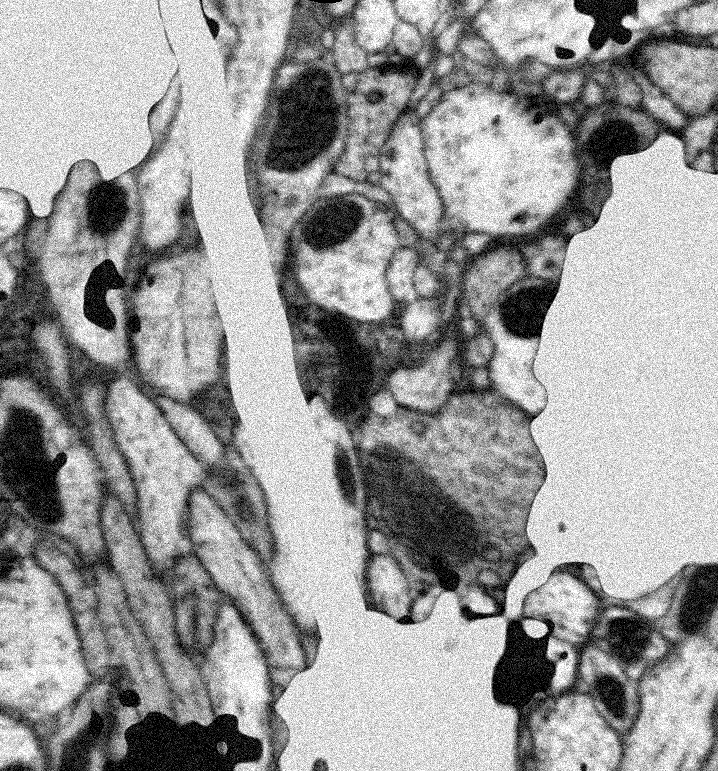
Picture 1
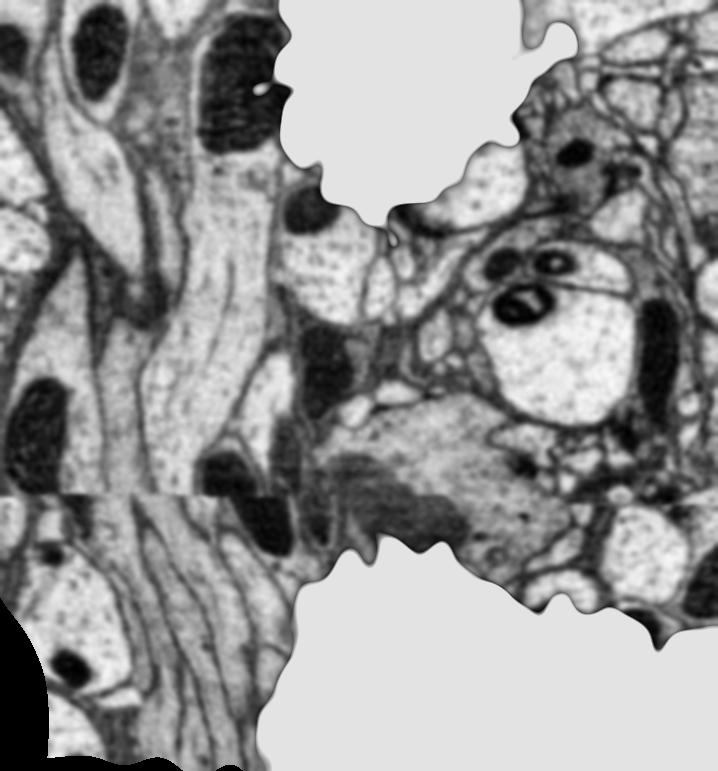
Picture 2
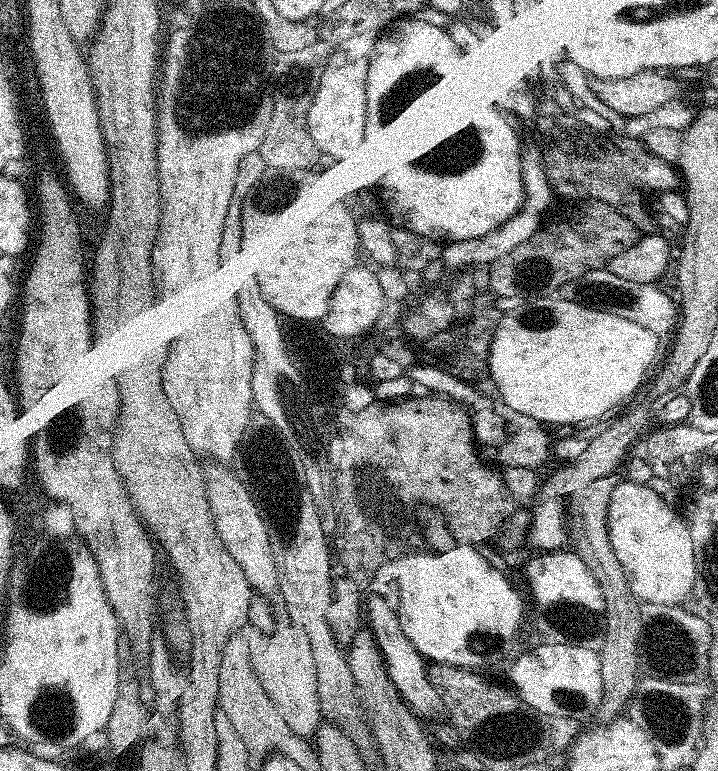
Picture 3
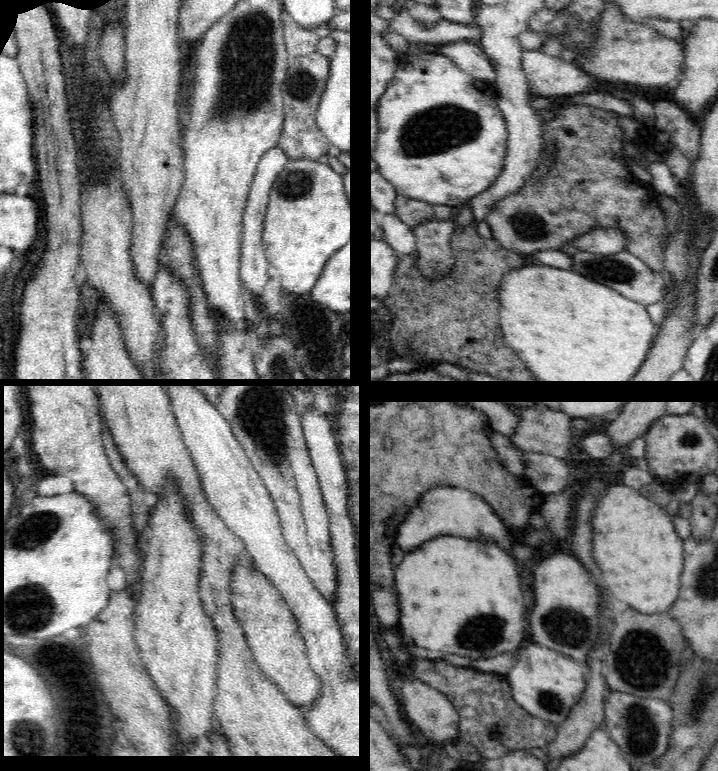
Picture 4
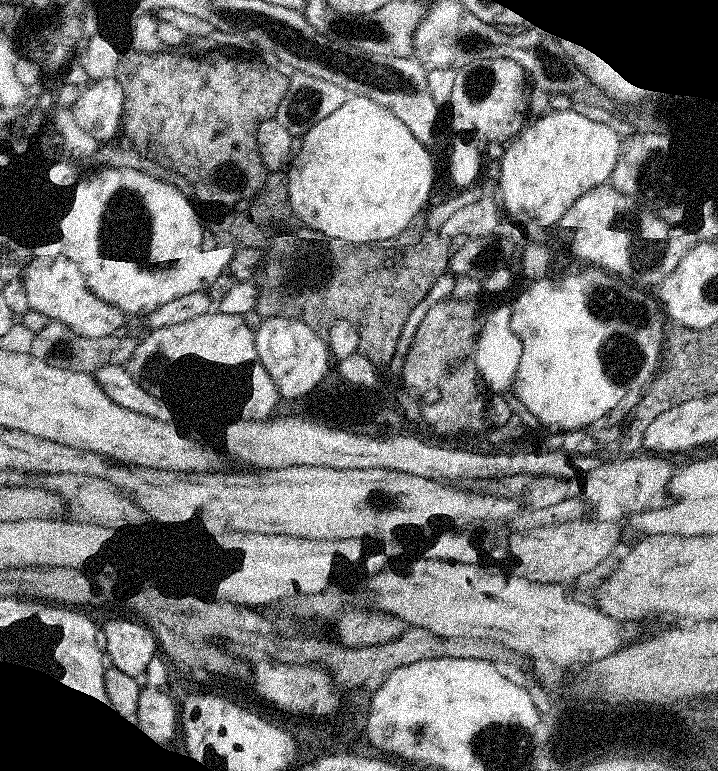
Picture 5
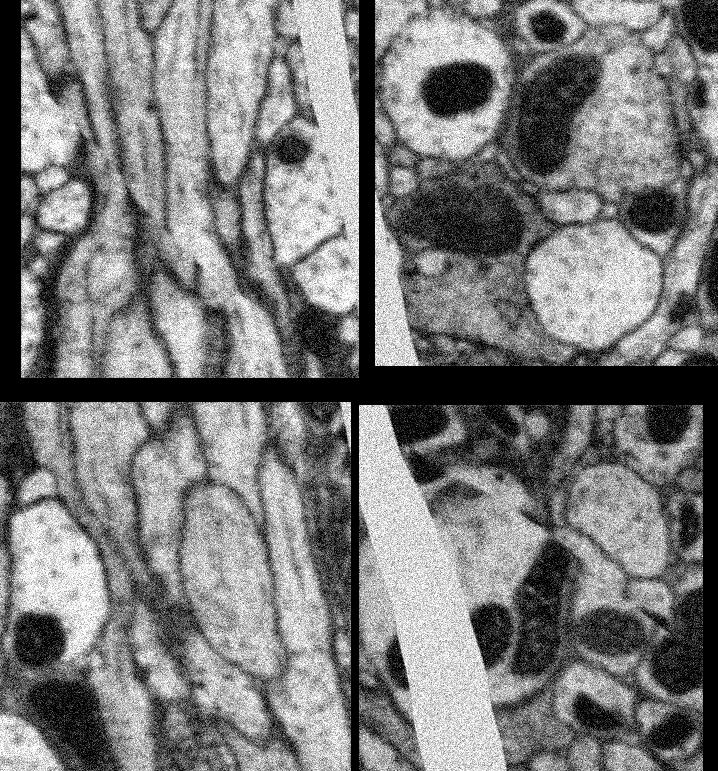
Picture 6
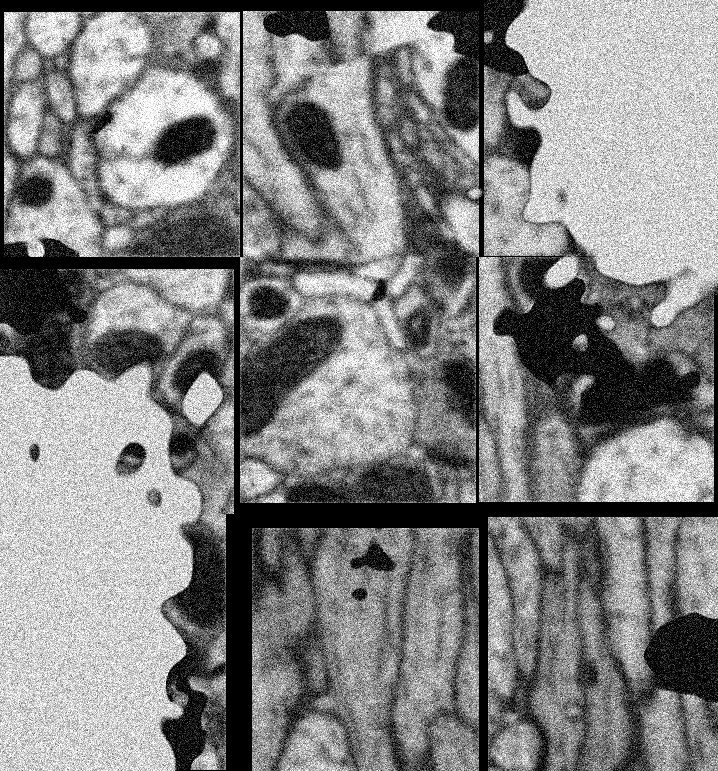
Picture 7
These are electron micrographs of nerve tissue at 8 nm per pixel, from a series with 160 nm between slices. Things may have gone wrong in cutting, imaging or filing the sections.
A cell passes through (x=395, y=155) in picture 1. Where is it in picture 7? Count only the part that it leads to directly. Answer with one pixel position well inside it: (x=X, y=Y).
(x=111, y=54)

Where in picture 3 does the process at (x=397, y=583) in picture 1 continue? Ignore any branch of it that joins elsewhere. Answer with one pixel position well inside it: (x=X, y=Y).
(x=405, y=663)

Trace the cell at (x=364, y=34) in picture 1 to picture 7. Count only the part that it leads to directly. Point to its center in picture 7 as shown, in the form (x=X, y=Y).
(x=54, y=22)

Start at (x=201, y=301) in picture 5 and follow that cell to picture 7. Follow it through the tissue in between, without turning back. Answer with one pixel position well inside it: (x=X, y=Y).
(x=83, y=160)

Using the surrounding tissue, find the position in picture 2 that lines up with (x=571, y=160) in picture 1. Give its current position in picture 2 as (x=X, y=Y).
(x=541, y=172)

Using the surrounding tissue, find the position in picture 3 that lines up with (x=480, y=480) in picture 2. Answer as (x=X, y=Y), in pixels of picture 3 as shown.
(x=455, y=475)

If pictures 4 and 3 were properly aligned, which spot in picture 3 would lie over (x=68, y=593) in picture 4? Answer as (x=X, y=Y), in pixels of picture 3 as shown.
(x=88, y=664)

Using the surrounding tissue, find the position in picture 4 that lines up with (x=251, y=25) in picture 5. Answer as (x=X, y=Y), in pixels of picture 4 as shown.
(x=696, y=198)

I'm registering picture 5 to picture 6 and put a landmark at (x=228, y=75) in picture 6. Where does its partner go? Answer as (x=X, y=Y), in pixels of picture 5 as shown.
(x=43, y=413)

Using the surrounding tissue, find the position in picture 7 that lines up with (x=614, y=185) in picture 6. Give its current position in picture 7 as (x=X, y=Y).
(x=321, y=462)

